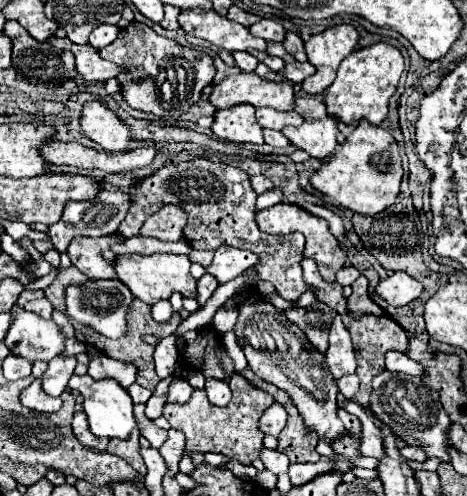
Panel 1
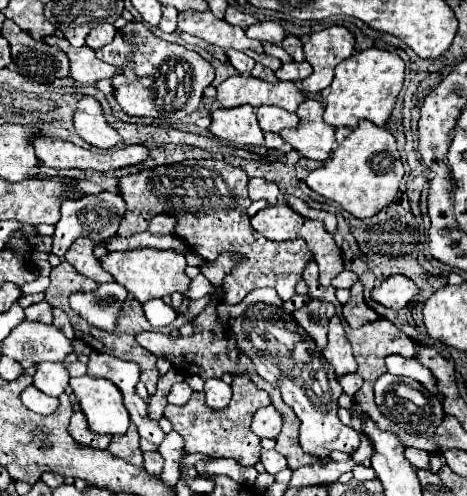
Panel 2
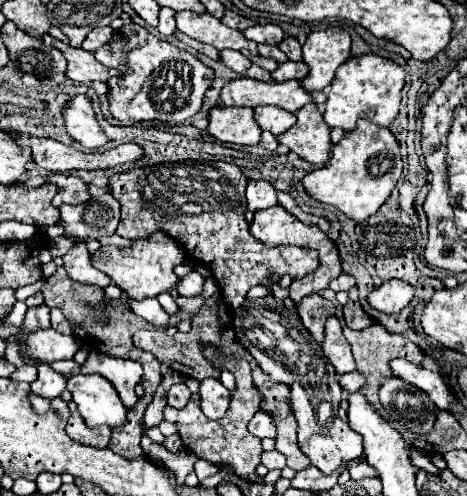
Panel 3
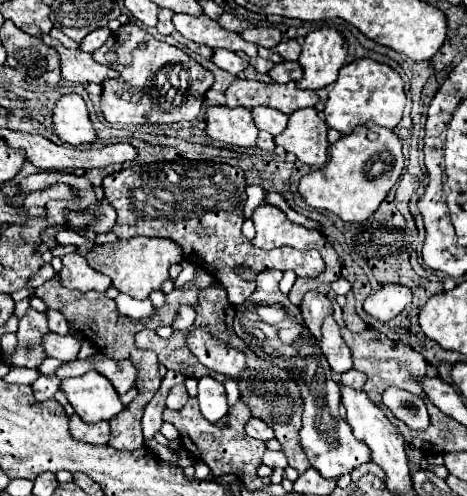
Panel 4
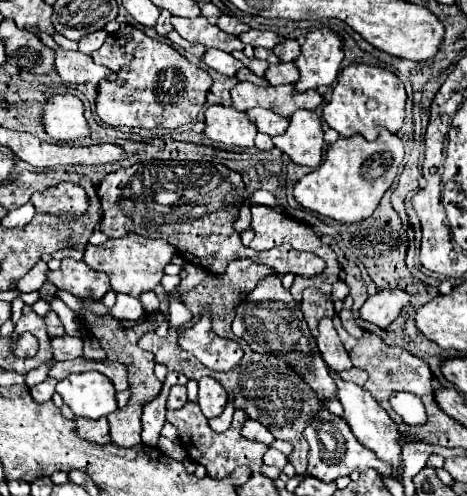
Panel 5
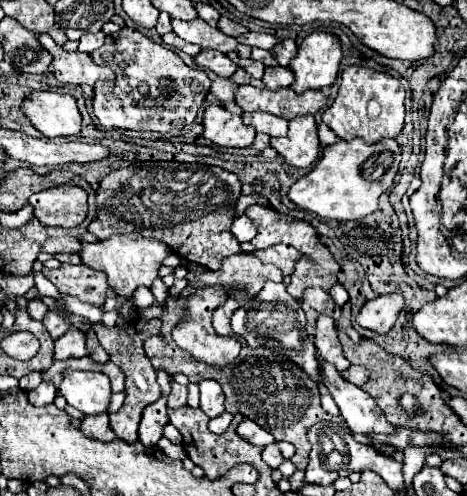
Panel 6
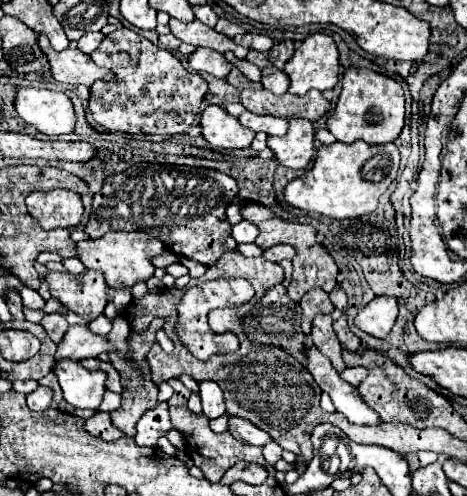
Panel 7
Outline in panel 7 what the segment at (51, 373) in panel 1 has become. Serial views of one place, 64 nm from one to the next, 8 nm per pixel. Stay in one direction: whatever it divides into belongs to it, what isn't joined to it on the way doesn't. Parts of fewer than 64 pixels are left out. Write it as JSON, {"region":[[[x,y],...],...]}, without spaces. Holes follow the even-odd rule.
{"region":[[[38,386],[34,392],[28,394],[28,408],[32,410],[46,410],[52,404],[52,388],[48,386]]]}

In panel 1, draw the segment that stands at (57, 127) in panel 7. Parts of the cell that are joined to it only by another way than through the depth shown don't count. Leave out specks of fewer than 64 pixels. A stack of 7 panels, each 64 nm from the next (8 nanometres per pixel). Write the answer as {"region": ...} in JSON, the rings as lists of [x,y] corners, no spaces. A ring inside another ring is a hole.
{"region":[[[88,102],[80,118],[84,134],[108,152],[124,152],[132,144],[132,132],[106,104]]]}

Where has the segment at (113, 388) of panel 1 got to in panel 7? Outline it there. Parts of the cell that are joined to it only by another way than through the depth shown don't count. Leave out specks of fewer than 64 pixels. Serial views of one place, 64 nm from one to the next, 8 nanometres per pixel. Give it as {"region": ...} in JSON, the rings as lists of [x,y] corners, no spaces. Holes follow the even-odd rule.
{"region":[[[60,360],[54,364],[54,372],[58,376],[60,388],[64,392],[64,400],[74,408],[98,410],[106,392],[106,374],[102,370],[86,370],[80,362]]]}

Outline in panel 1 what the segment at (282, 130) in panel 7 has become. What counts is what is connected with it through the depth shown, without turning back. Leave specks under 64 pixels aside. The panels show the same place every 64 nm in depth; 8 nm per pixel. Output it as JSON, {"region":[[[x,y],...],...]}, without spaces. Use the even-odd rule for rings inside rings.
{"region":[[[258,108],[256,118],[262,128],[272,128],[272,130],[282,130],[284,126],[300,126],[304,122],[304,118],[294,110],[278,112],[272,108]]]}

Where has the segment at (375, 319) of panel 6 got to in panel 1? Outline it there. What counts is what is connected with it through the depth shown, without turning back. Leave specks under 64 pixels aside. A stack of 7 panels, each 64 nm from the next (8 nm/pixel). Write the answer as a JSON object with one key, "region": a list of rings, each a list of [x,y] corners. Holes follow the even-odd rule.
{"region":[[[394,272],[388,278],[380,280],[376,292],[390,304],[390,306],[406,306],[408,302],[416,300],[422,294],[422,284],[408,276],[406,272]]]}

